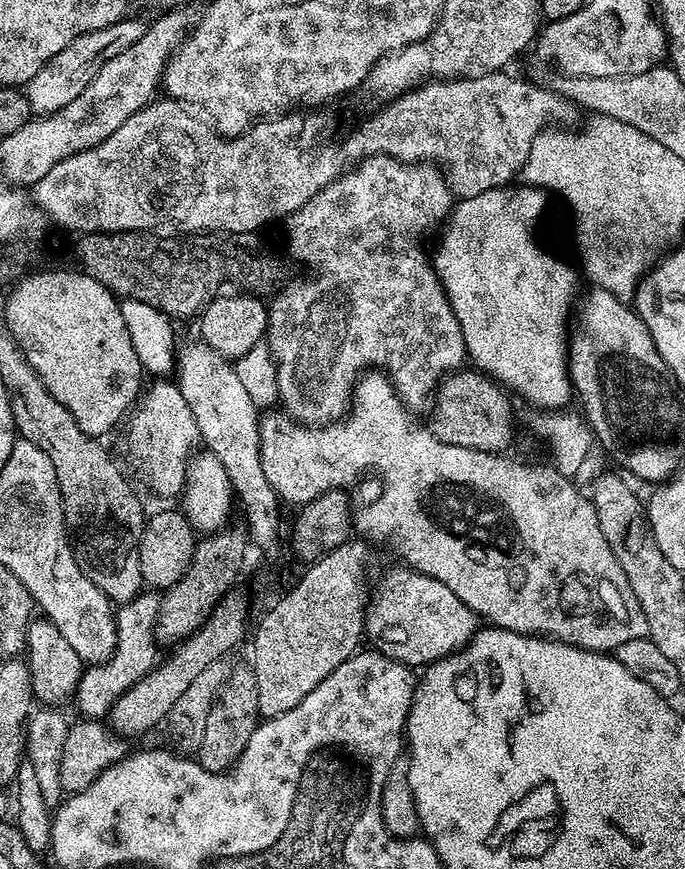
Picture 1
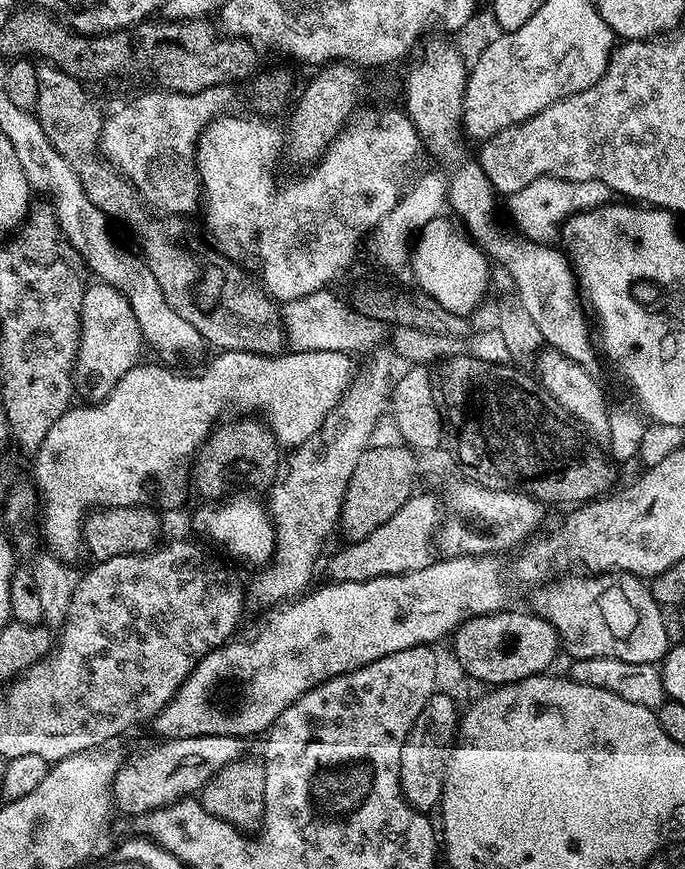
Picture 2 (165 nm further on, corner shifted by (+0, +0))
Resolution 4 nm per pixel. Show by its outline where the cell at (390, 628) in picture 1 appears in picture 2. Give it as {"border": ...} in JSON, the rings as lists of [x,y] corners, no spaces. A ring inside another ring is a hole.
{"border":[[[531,610],[512,611],[470,616],[451,637],[456,660],[464,667],[465,674],[481,680],[484,686],[509,684],[547,673],[556,660],[556,651],[561,651],[562,641],[554,626]]]}

